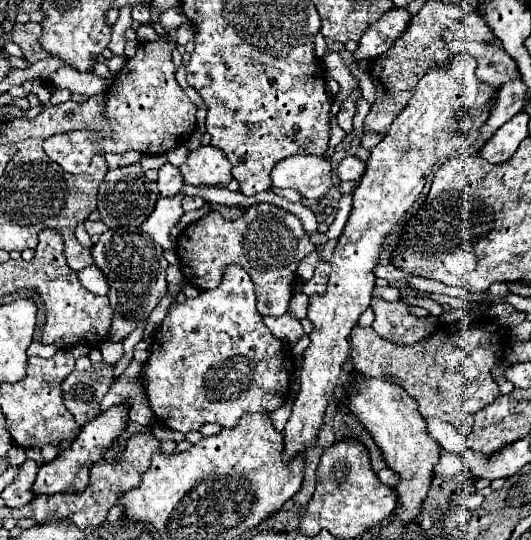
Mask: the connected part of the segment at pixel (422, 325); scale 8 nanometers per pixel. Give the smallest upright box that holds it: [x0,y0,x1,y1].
[372,298,440,344]

